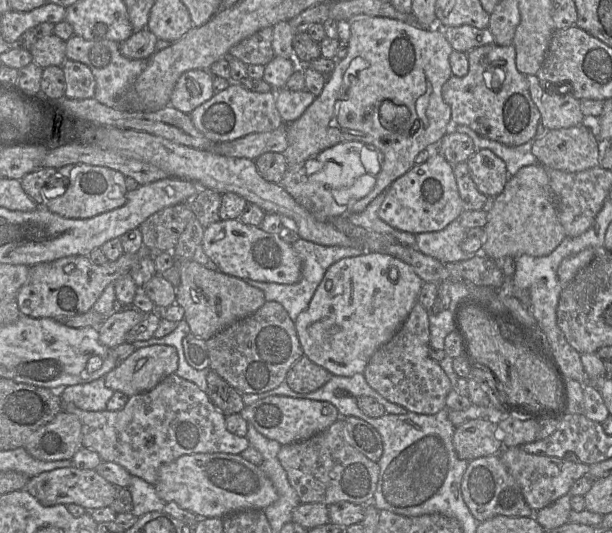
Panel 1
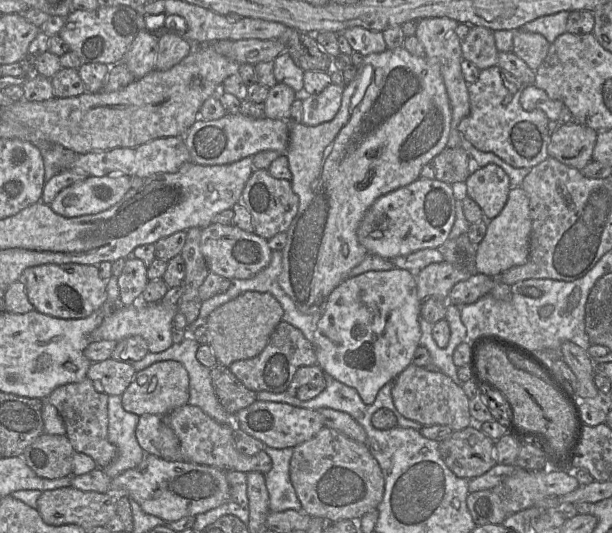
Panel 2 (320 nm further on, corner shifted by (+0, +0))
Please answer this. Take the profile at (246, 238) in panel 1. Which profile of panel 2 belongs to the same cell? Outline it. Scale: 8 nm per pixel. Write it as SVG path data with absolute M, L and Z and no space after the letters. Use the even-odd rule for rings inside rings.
M215 222L202 228L200 250L209 271L229 280L253 277L270 263L272 255L268 240L255 232L246 232L234 224Z

